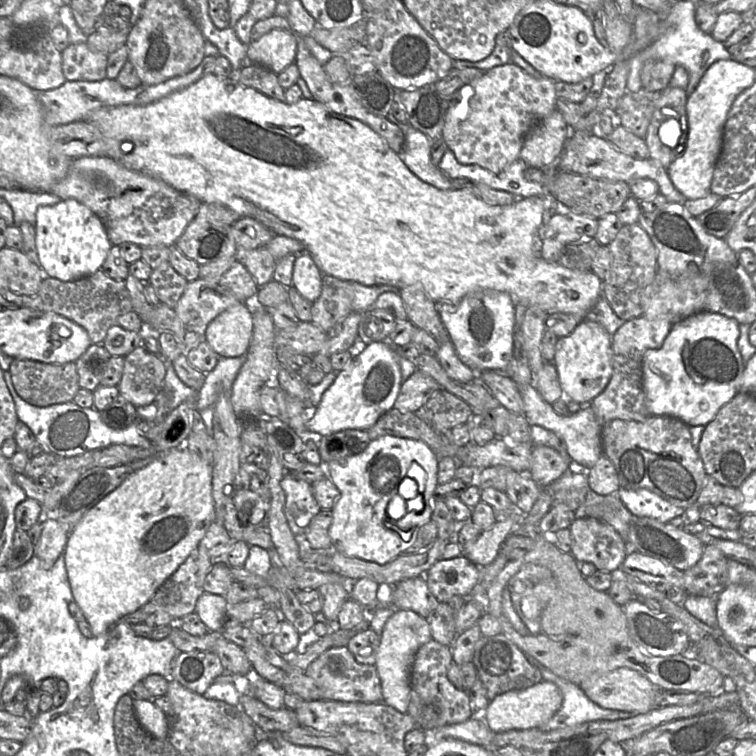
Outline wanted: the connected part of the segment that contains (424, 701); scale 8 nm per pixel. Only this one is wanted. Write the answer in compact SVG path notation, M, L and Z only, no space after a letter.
M434 639L423 644L416 652L410 670L410 702L407 713L417 722L419 729L425 732L444 725L464 722L472 718L470 700L466 690L457 689L448 679L447 671L452 662L452 648Z

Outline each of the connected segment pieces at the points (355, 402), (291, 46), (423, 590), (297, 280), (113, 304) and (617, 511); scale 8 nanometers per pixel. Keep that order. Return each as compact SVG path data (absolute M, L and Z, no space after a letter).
M388 341L372 342L338 372L333 383L322 395L315 413L306 422L306 427L321 436L346 429L368 430L394 407L401 384L399 363Z
M274 29L264 34L247 47L247 58L276 74L295 62L297 53L296 34Z
M418 576L405 579L395 586L392 604L396 609L412 610L427 618L439 602L429 590L425 578Z
M303 251L296 256L292 273L292 286L302 297L315 302L321 294L323 273L312 256Z
M101 270L69 282L45 275L38 294L44 304L44 309L40 311L55 312L80 325L88 333L92 344L102 344L108 329L117 325L118 317L133 311L125 281L114 280Z
M588 491L584 503L574 511L575 517L597 517L611 526L628 543L632 514L620 500L617 493L599 495Z

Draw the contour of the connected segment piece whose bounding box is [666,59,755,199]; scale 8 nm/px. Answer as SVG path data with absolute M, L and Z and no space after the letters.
M733 59L718 60L705 71L695 90L688 96L685 148L666 169L673 185L685 199L702 198L710 192L728 112L735 98L754 82L754 68Z

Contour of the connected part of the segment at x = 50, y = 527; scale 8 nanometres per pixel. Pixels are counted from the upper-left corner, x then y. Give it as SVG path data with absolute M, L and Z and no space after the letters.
M42 519L42 532L34 554L41 559L42 567L49 569L64 552L69 534L56 519Z

